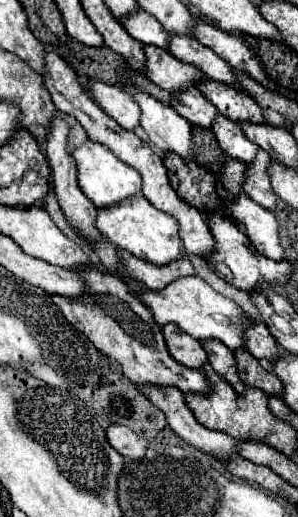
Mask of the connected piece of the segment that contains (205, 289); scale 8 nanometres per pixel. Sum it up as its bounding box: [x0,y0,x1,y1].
[136,277,252,351]

